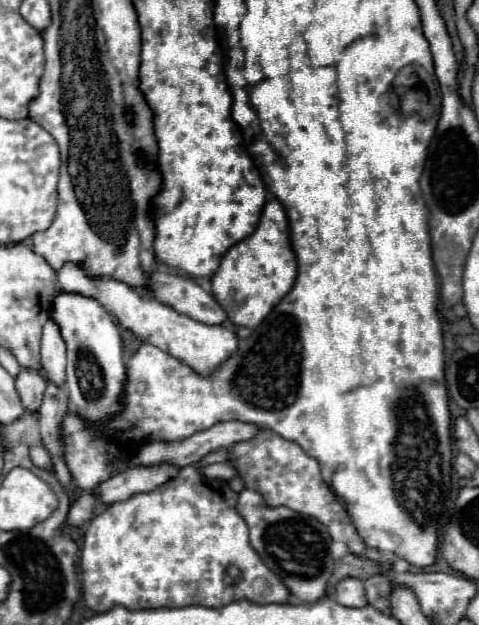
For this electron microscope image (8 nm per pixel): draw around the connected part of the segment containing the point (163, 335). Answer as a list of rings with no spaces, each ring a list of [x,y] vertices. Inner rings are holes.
[[[67,263],[57,275],[59,275],[59,285],[63,291],[97,299],[119,321],[123,329],[129,329],[137,339],[149,341],[161,351],[173,355],[181,363],[189,365],[201,377],[209,377],[211,373],[215,373],[237,351],[239,339],[233,331],[225,329],[223,325],[201,325],[199,321],[193,321],[191,317],[177,313],[173,307],[163,305],[155,297],[135,291],[121,281],[113,281],[109,277],[89,279],[85,277],[83,267],[75,263]]]

